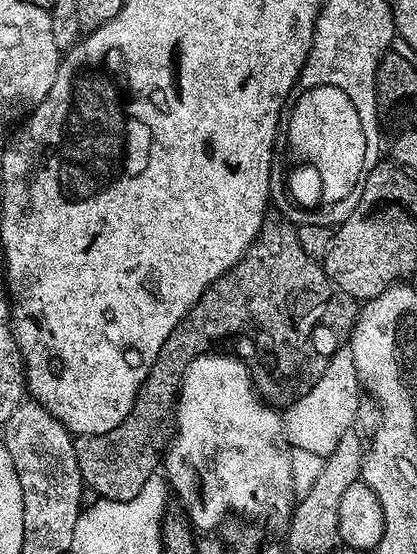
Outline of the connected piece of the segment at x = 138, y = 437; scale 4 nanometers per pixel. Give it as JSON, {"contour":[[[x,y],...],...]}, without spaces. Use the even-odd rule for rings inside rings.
{"contour":[[[273,216],[265,217],[262,228],[258,232],[258,236],[250,244],[250,248],[244,254],[243,258],[240,259],[240,262],[234,264],[234,268],[230,268],[214,284],[210,284],[210,288],[206,288],[204,295],[193,304],[187,316],[177,324],[174,328],[174,332],[170,332],[166,344],[162,344],[162,348],[158,352],[158,360],[154,360],[154,364],[150,368],[146,380],[138,388],[138,396],[130,408],[126,420],[122,420],[122,424],[118,424],[118,428],[110,428],[110,432],[106,432],[105,434],[80,436],[75,439],[76,455],[78,456],[78,472],[82,476],[85,487],[87,487],[91,493],[93,490],[93,495],[95,495],[96,498],[105,498],[106,500],[134,500],[134,496],[138,496],[138,492],[141,491],[142,484],[146,484],[146,480],[150,480],[150,476],[161,469],[164,452],[168,449],[169,441],[174,433],[174,415],[176,413],[176,399],[180,392],[180,382],[184,379],[184,373],[189,364],[195,360],[195,358],[199,358],[200,355],[209,353],[209,351],[215,347],[212,346],[215,342],[224,342],[227,338],[249,338],[249,340],[256,345],[256,350],[250,351],[249,354],[246,355],[246,358],[250,363],[252,384],[256,387],[257,394],[273,408],[287,408],[292,402],[297,402],[299,398],[306,396],[306,392],[310,392],[310,388],[314,388],[314,384],[318,384],[318,380],[322,380],[322,372],[326,372],[326,364],[330,364],[332,357],[342,349],[349,339],[351,339],[352,329],[356,327],[356,315],[358,313],[357,303],[352,300],[332,302],[332,294],[334,295],[332,281],[324,275],[323,265],[321,265],[317,259],[315,262],[315,260],[304,251],[304,246],[300,243],[301,231],[283,216],[275,216],[276,218],[272,217]]]}

